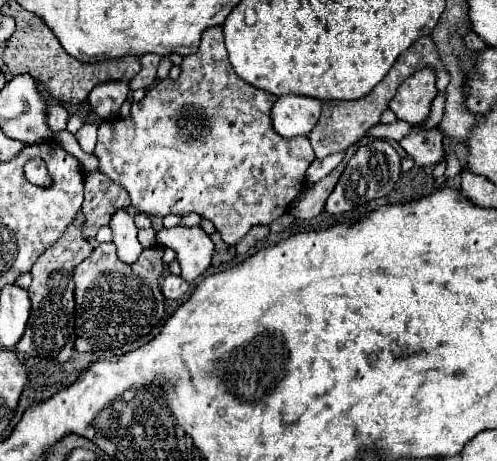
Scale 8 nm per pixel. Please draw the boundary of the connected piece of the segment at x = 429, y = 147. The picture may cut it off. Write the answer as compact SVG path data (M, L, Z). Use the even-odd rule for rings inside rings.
M412 126L410 134L400 140L400 146L420 166L438 164L444 158L444 146L442 146L440 130L438 128Z

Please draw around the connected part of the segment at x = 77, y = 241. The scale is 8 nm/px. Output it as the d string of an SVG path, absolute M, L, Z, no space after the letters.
M82 210L76 214L76 220L66 228L66 232L54 242L50 250L46 250L32 266L32 284L28 288L28 296L32 300L32 312L26 326L26 332L22 340L16 344L18 352L68 362L74 350L74 316L76 316L76 304L74 304L74 268L92 254L94 242L86 240L82 234L82 222L84 214Z

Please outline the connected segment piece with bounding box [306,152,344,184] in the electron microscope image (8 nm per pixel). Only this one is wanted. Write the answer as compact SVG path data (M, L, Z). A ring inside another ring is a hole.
M336 152L336 154L330 154L330 156L322 158L322 160L314 160L314 162L310 164L308 172L306 172L306 180L308 180L310 184L322 180L324 176L328 176L328 174L342 162L342 158L344 158L344 154L342 154L342 152Z

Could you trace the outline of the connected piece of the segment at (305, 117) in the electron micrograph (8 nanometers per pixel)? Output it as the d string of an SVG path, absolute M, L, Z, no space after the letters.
M280 96L272 108L272 126L284 138L306 136L316 126L322 102L308 96Z

